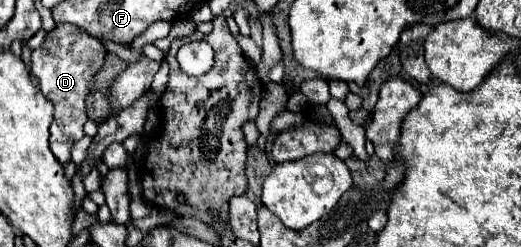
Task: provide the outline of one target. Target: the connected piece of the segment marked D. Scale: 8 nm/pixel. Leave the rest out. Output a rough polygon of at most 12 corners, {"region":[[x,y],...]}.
{"region":[[69,23],[45,35],[31,73],[55,105],[49,147],[71,159],[107,51]]}

